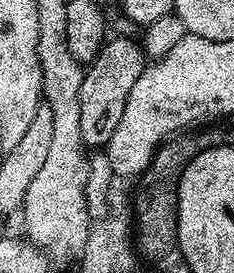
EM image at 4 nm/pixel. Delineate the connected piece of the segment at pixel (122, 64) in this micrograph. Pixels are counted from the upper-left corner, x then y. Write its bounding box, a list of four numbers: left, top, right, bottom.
[78,37,146,147]

